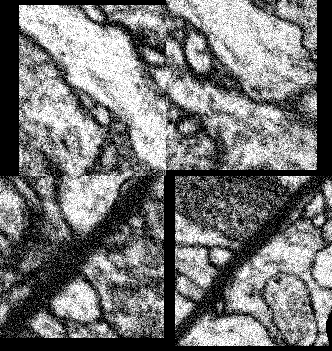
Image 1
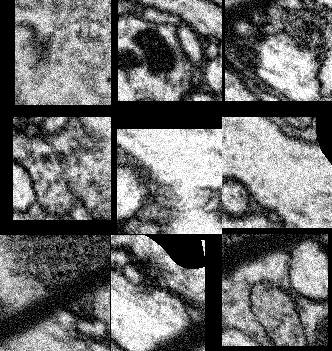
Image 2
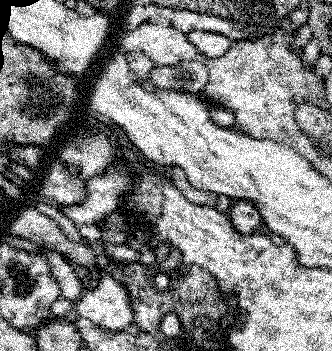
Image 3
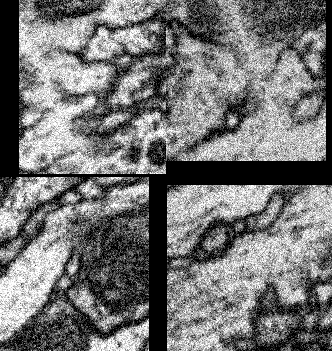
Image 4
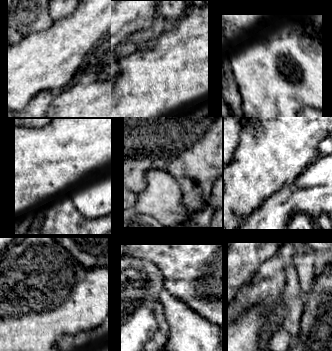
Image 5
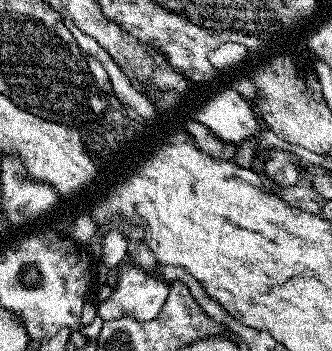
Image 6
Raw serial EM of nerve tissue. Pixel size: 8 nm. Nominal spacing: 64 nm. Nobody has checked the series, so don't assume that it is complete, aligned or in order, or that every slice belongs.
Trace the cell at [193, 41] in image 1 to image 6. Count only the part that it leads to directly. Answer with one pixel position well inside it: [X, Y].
[283, 172]

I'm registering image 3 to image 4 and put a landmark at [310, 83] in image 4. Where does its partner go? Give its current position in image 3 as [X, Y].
[139, 46]

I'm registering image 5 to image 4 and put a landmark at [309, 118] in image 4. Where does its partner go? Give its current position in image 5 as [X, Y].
[69, 12]

